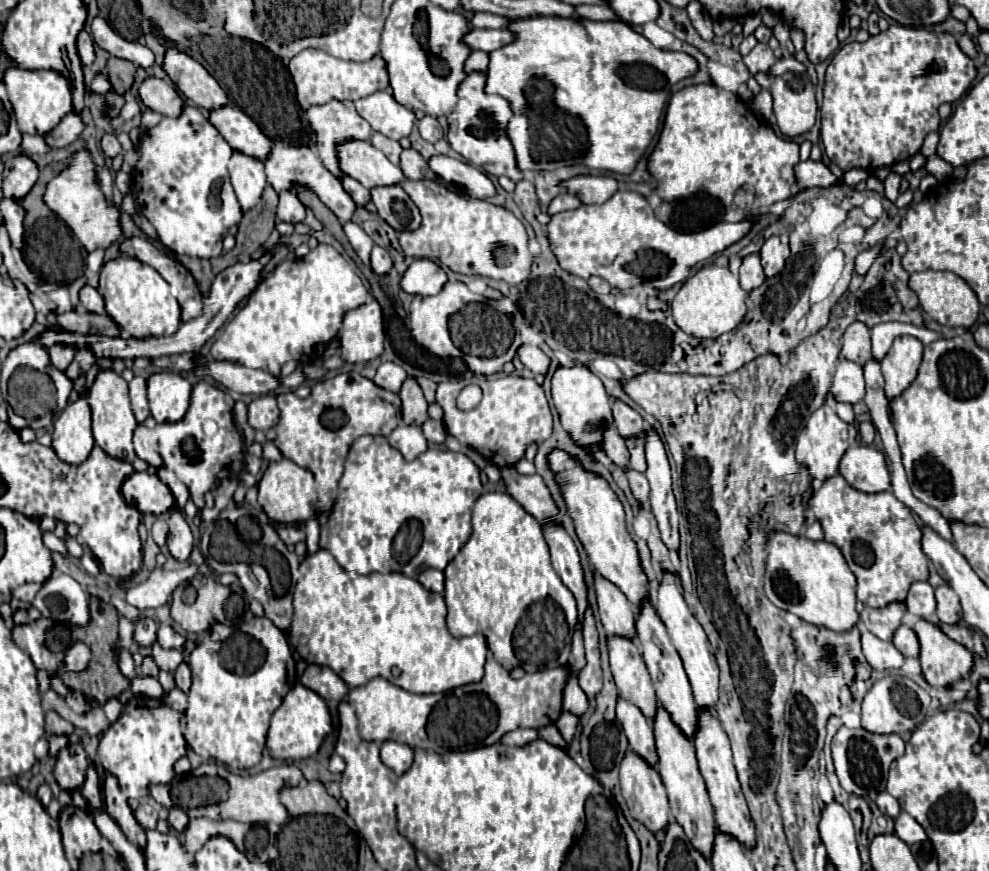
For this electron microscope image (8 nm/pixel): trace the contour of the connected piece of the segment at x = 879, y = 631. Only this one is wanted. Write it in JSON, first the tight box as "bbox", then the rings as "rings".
{"bbox":[860,605,906,641],"rings":[[[888,605],[888,609],[864,609],[860,619],[876,637],[892,641],[894,631],[900,627],[900,619],[906,611],[906,605]]]}

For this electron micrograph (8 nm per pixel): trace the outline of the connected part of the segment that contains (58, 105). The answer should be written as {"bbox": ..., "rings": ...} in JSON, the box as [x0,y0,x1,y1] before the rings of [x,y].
{"bbox":[4,67,72,135],"rings":[[[8,67],[4,71],[4,85],[12,103],[20,133],[42,135],[50,133],[60,119],[72,111],[72,93],[68,81],[56,71],[28,71],[22,67]]]}

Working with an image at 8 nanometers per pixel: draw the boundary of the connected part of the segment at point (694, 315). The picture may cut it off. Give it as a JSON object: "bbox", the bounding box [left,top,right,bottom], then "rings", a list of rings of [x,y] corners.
{"bbox":[672,265,748,339],"rings":[[[706,265],[696,275],[688,277],[682,289],[676,293],[672,301],[672,317],[676,325],[698,339],[714,339],[722,333],[732,331],[746,315],[746,297],[748,293],[740,287],[738,277],[730,273],[726,267]]]}

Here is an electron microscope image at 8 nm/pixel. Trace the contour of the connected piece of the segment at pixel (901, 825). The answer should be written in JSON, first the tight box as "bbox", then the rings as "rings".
{"bbox":[894,811,926,845],"rings":[[[904,811],[894,819],[894,833],[896,833],[904,843],[908,843],[908,845],[926,841],[924,829],[918,825],[918,821],[916,821],[914,817],[910,817],[910,815],[904,813]]]}

